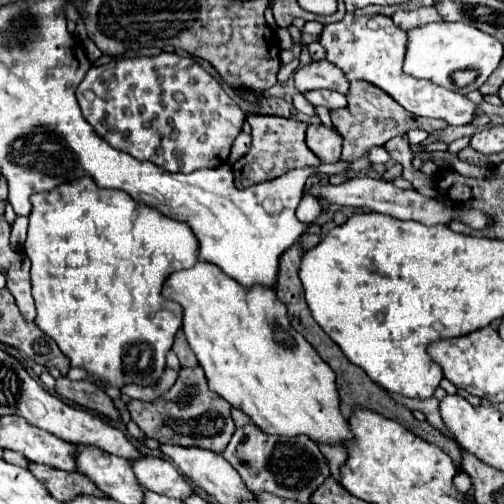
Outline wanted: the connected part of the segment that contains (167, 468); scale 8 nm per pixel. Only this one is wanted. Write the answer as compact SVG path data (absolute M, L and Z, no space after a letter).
M144 455L130 461L132 471L144 489L156 491L160 495L184 499L184 495L192 495L192 487L180 475L180 471L166 459Z

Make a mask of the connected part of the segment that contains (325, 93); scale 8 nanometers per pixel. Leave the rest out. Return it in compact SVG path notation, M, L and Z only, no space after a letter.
M316 89L316 91L306 91L304 93L304 97L314 105L314 107L318 107L318 105L322 105L322 107L326 107L326 109L340 109L340 107L344 107L346 105L346 97L344 95L340 95L338 91L332 91L332 89Z

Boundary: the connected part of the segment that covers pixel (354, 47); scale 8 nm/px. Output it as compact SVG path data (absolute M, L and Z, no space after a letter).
M348 13L342 21L324 25L324 31L320 35L320 45L326 49L326 61L340 67L348 81L352 79L368 81L380 87L382 91L386 91L390 97L400 101L402 107L406 107L416 115L446 119L448 125L466 125L472 121L472 113L476 105L468 101L464 95L460 95L458 91L444 89L432 81L410 77L402 71L406 31L396 27L390 17L380 13L354 17Z

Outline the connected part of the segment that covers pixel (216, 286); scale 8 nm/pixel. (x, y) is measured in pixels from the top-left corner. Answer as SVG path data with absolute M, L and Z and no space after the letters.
M196 261L194 267L190 269L182 269L182 271L174 271L172 275L168 275L168 279L164 281L164 287L162 287L162 297L170 299L170 301L176 301L180 307L182 307L182 331L186 335L186 341L188 345L192 347L200 367L204 369L206 373L206 379L210 383L210 389L216 391L218 395L222 395L232 407L238 407L242 409L244 413L250 415L252 423L262 427L262 431L268 431L270 435L308 435L310 439L314 439L316 443L322 441L322 443L344 443L346 439L350 439L350 429L348 429L348 421L342 419L340 411L338 411L338 391L336 391L336 383L334 383L334 371L328 367L328 363L324 363L320 359L320 355L316 353L316 349L290 325L290 319L288 319L288 311L286 311L286 305L278 299L276 295L276 289L272 287L266 287L266 285L254 285L254 287L244 287L240 285L236 279L228 277L218 265L214 263L208 263L208 261Z

